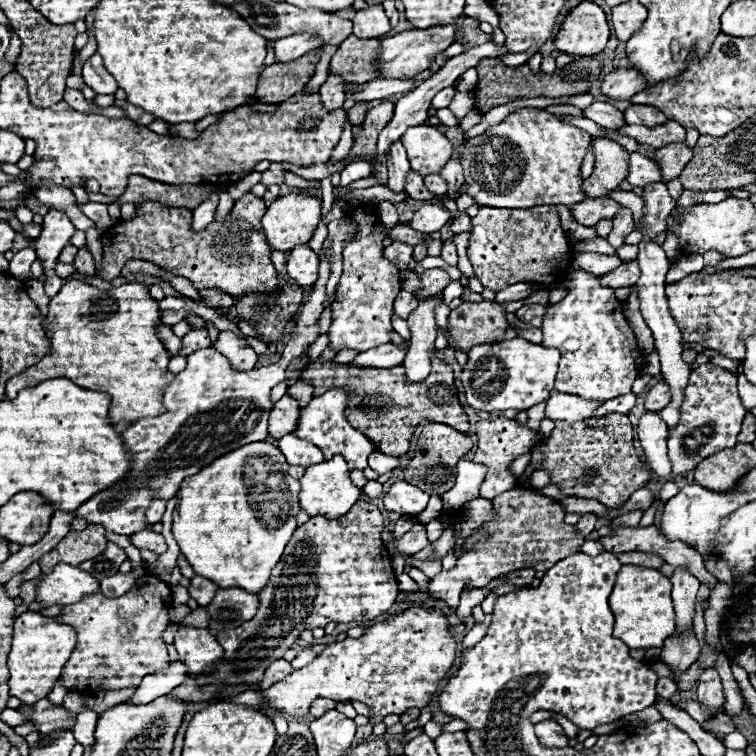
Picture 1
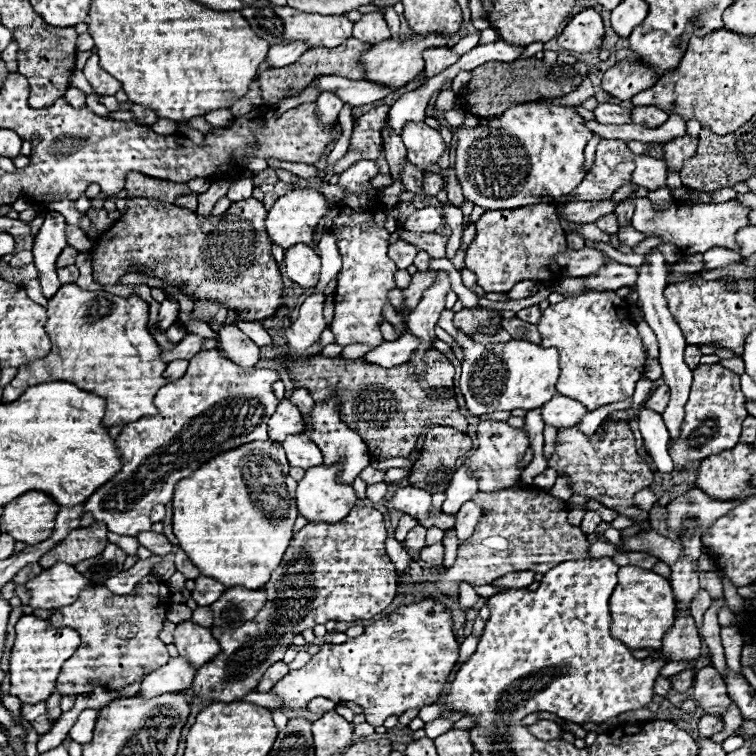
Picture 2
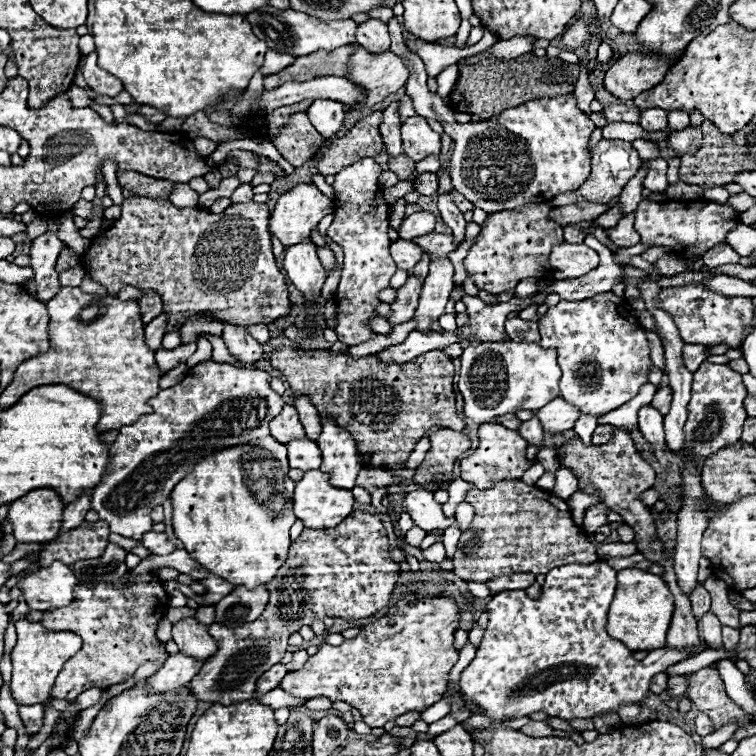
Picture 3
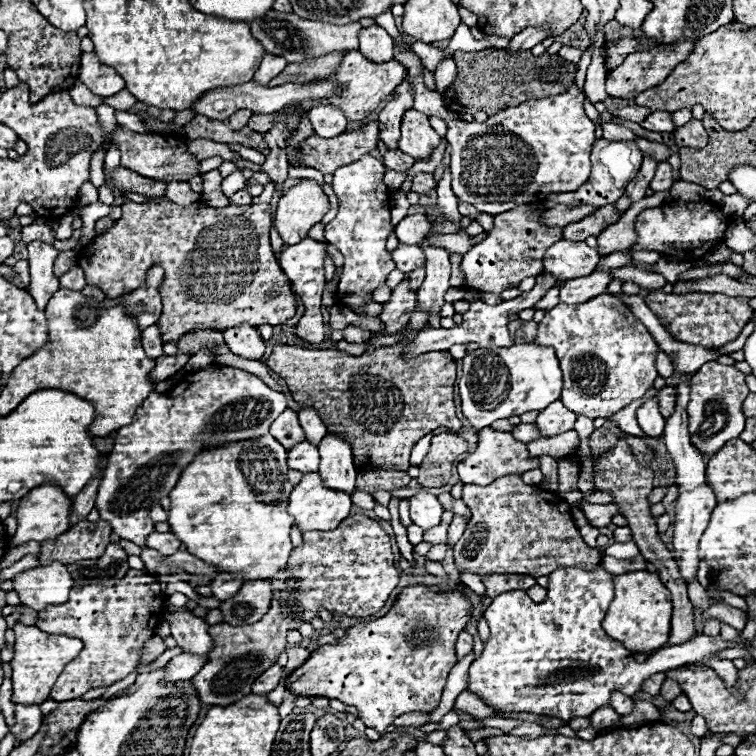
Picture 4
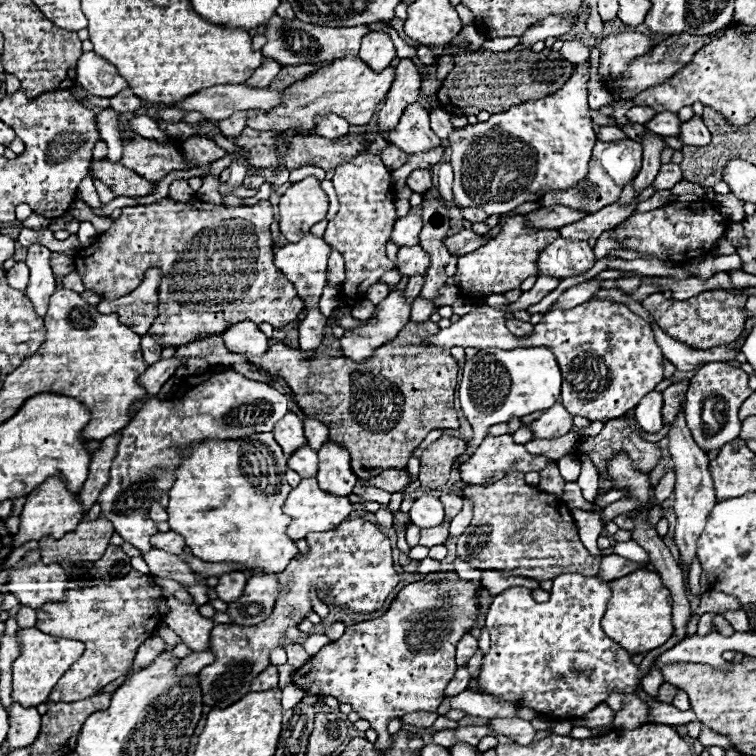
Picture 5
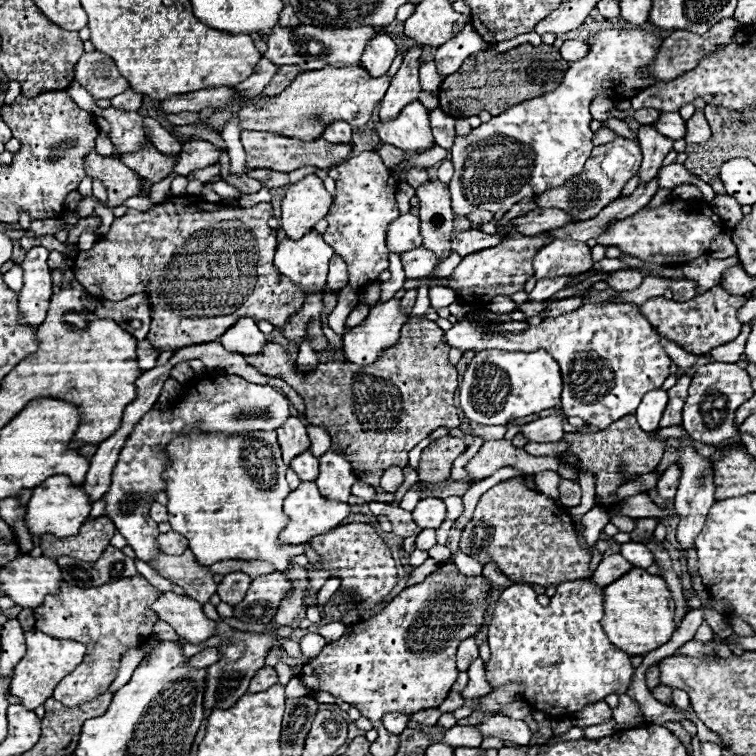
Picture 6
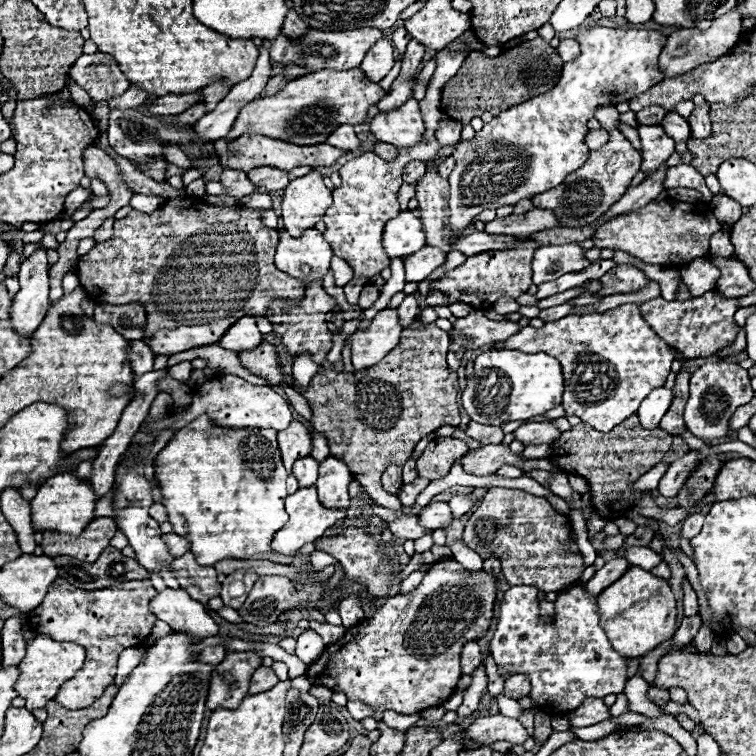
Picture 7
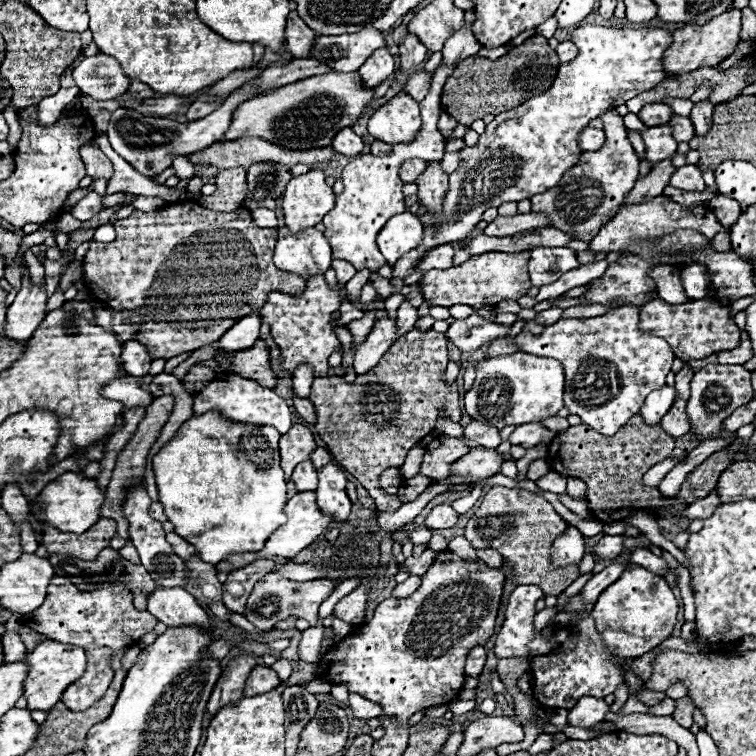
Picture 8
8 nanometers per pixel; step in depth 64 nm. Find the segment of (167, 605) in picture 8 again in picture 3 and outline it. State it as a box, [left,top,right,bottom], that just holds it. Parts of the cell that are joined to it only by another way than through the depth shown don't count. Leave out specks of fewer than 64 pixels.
[172,618,218,662]

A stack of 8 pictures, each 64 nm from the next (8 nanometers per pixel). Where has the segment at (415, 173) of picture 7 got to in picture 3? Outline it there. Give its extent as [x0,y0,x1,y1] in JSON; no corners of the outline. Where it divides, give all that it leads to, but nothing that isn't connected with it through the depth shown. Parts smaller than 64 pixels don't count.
[414,172,438,196]

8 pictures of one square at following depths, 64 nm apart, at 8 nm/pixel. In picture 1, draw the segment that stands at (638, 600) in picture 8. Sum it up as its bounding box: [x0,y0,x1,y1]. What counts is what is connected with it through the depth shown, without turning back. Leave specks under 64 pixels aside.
[610,566,674,648]

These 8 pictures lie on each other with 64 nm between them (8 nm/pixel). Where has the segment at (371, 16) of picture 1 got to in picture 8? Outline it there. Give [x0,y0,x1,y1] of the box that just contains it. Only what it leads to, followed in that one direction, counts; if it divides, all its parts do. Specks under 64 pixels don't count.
[358,46,394,88]

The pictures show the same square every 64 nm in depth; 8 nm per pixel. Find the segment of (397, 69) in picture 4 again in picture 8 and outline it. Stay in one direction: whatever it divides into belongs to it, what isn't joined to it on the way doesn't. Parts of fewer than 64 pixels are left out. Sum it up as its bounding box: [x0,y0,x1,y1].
[226,72,374,150]

